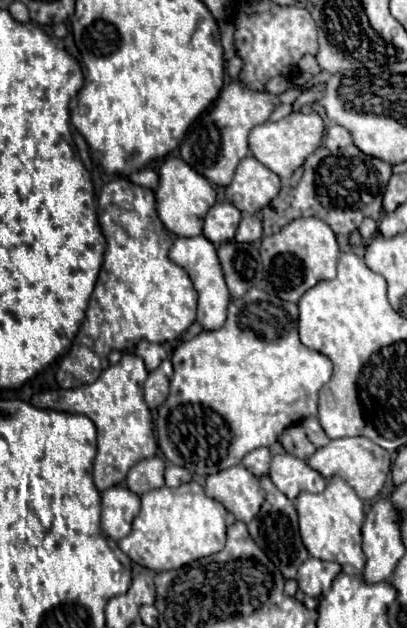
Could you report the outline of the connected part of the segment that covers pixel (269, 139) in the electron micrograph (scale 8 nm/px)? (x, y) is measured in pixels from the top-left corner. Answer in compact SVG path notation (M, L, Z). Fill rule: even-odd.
M297 112L297 114L285 116L279 122L265 122L265 124L255 126L249 134L249 148L251 148L251 154L261 164L265 164L281 180L287 180L305 162L305 158L321 146L323 132L325 132L325 126L317 112L309 112L309 114Z

